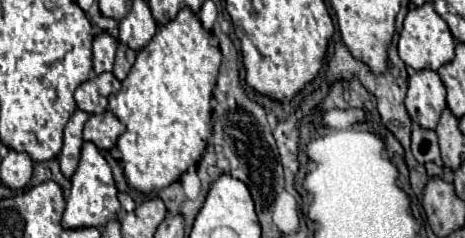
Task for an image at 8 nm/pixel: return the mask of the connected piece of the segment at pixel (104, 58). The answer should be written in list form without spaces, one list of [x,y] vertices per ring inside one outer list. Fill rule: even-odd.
[[[102,31],[100,35],[96,35],[92,43],[94,73],[100,75],[104,71],[112,71],[114,55],[116,55],[116,39],[108,31]]]

